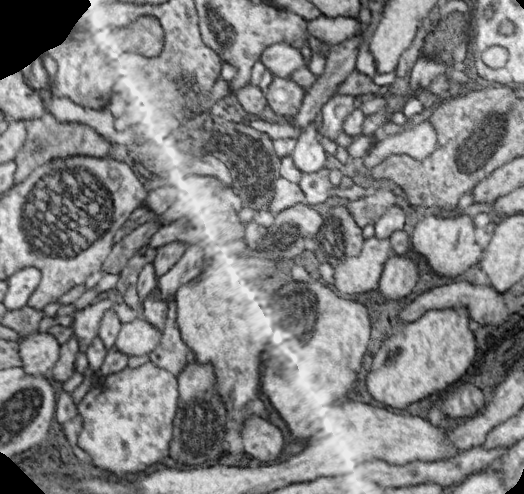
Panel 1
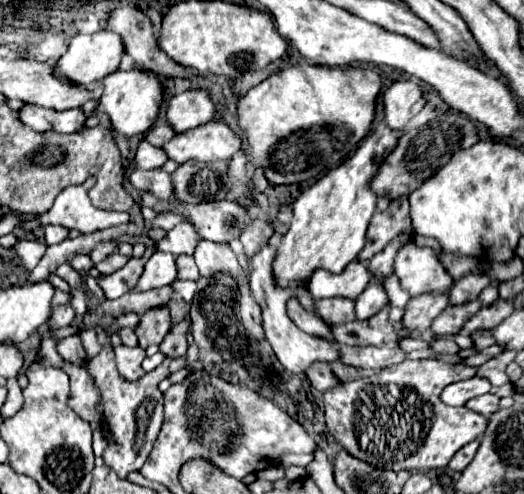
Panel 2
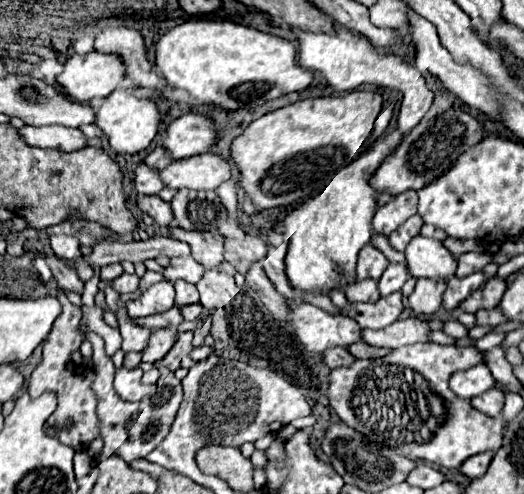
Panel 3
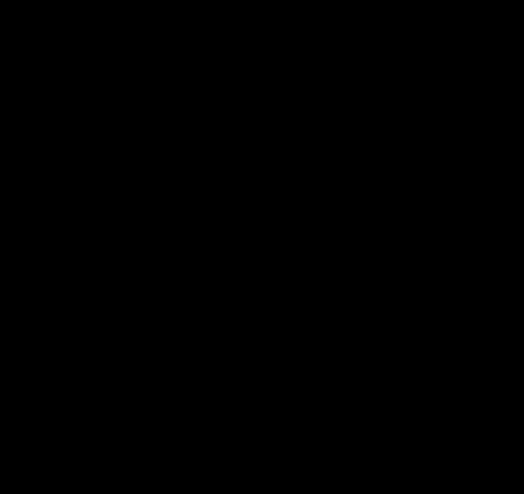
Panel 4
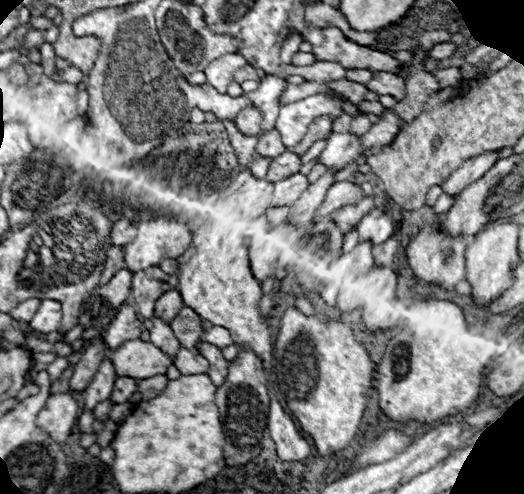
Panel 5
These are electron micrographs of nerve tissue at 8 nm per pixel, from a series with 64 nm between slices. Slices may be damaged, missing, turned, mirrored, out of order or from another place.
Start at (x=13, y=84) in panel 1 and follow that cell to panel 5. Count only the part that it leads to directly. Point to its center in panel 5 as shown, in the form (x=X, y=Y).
(x=8, y=142)

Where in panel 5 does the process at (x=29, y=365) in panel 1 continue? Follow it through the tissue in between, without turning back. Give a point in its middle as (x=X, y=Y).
(x=57, y=416)

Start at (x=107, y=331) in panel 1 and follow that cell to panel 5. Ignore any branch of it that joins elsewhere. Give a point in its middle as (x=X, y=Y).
(x=126, y=325)

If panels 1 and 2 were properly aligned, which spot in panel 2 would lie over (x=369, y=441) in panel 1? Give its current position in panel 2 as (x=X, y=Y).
(x=311, y=16)

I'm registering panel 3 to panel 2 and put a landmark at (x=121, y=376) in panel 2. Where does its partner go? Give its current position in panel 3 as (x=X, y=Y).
(x=114, y=393)

